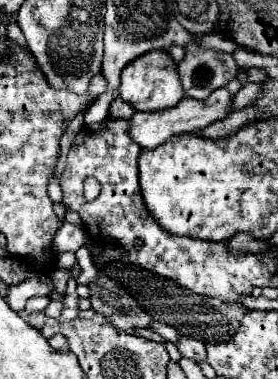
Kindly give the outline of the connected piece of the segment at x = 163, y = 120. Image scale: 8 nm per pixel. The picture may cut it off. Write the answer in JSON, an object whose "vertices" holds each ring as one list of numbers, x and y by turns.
{"vertices":[[220,87,208,99,204,99,204,101,196,101,196,99,184,97,176,107,166,109,166,111,152,111,152,113,150,111,148,113,140,113,138,111,128,121,130,123,130,137,142,149,156,149,160,143,164,143,166,139,170,139,174,135,196,131,196,129,206,127,208,123,214,123,214,121,220,121,220,119,228,117,230,109,232,109,232,97,234,95,226,87]]}

